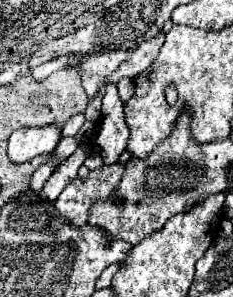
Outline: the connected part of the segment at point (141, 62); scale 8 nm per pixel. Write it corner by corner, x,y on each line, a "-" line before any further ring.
159,33
156,37
148,39
146,43
140,43
140,45
132,51
130,59
128,59
126,63
122,63
122,65
118,67
118,71
114,71
114,73
106,79
106,83
118,83
122,77
136,77
138,73
146,71
146,69
152,65
154,57
158,55
158,51
160,51
160,47
162,47
164,41
165,35

